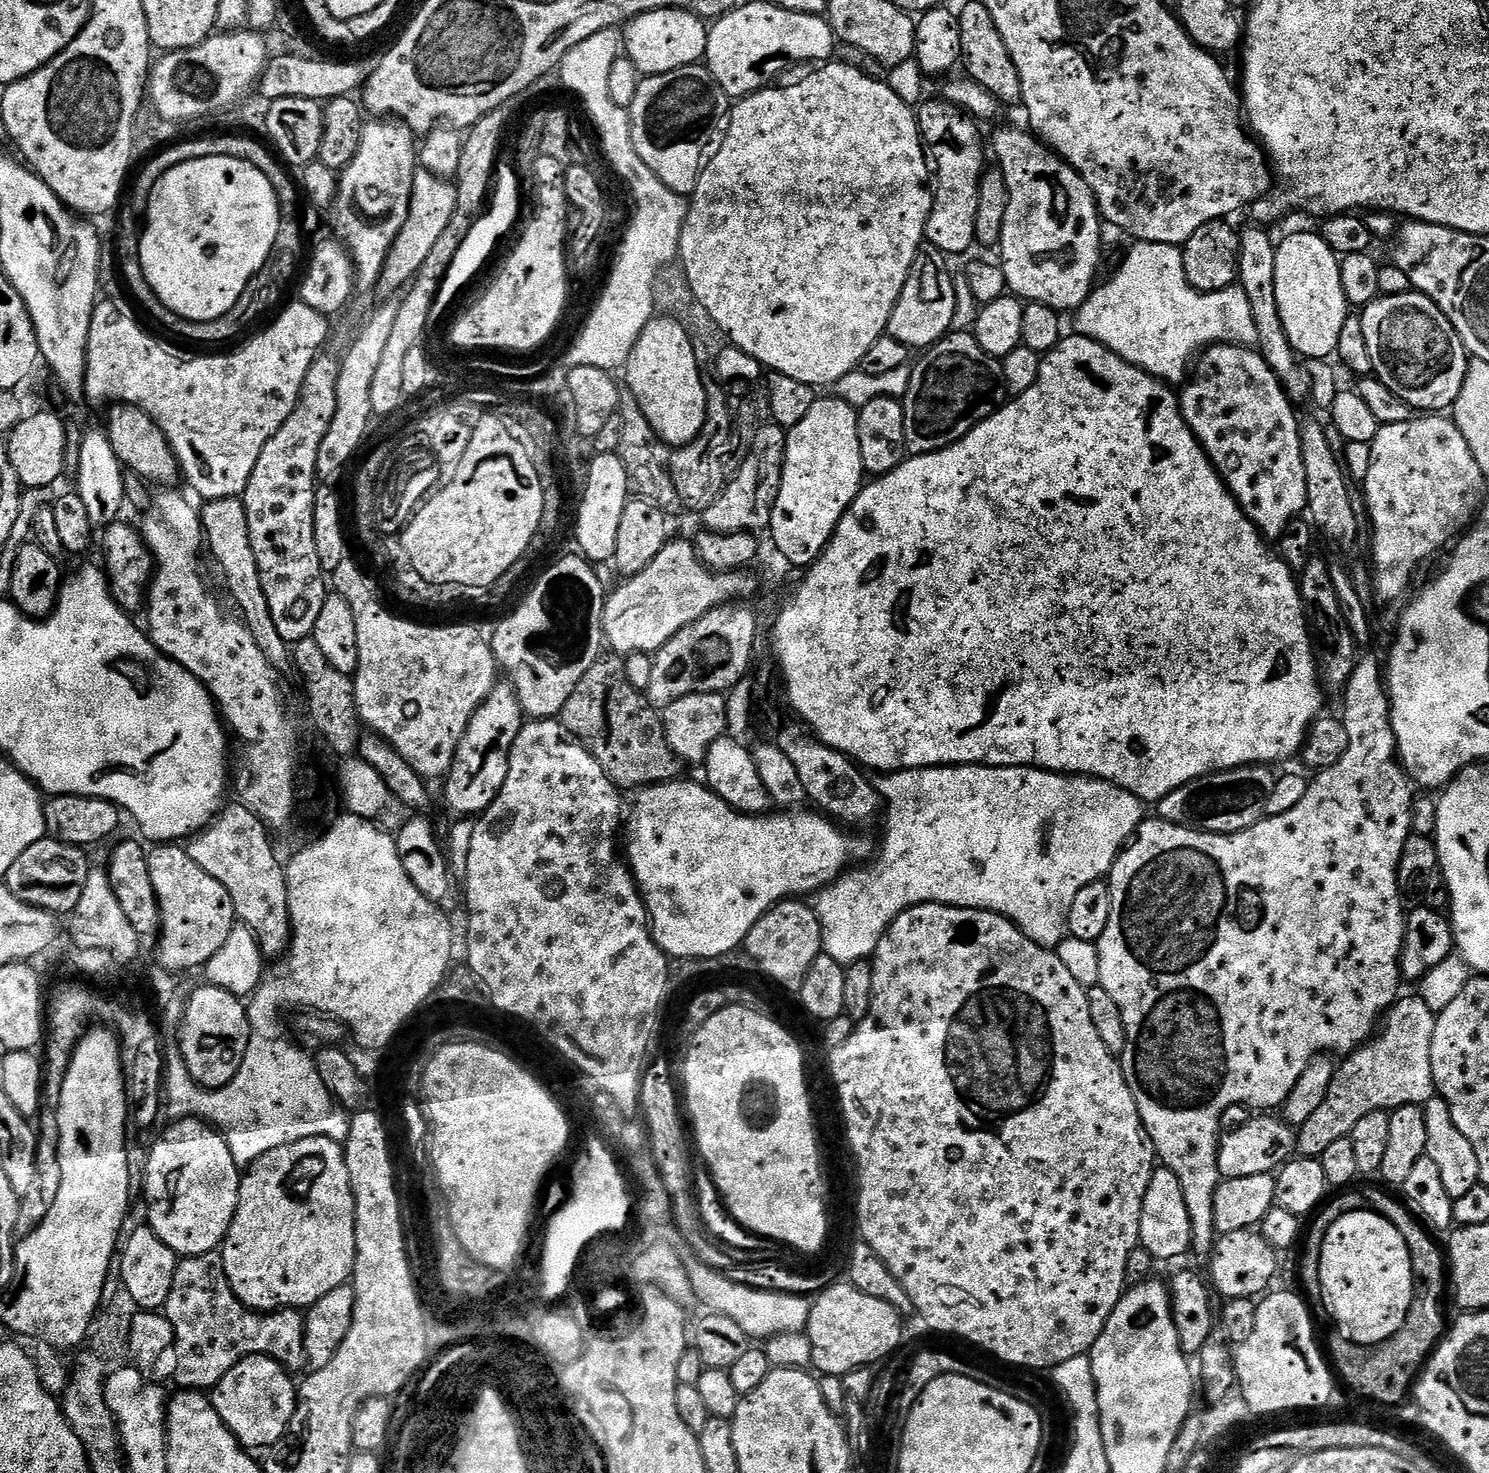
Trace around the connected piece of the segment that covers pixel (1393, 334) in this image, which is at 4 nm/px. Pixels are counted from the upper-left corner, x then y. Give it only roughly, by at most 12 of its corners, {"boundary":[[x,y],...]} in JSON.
{"boundary":[[1380,296],[1372,372],[1420,414],[1451,409],[1470,357],[1433,300]]}

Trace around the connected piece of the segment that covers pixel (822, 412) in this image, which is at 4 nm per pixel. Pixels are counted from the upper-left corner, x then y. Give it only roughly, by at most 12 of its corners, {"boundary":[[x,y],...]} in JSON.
{"boundary":[[857,409],[787,429],[775,551],[819,560],[866,480]]}

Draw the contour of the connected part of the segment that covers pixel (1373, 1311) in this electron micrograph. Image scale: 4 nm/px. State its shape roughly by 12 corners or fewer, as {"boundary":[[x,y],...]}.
{"boundary":[[1375,1210],[1322,1242],[1325,1310],[1353,1346],[1406,1322],[1406,1238]]}

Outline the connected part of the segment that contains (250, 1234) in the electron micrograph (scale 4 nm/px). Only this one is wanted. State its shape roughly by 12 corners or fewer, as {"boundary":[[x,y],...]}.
{"boundary":[[302,1138],[240,1177],[222,1245],[247,1308],[349,1283],[341,1141]]}

